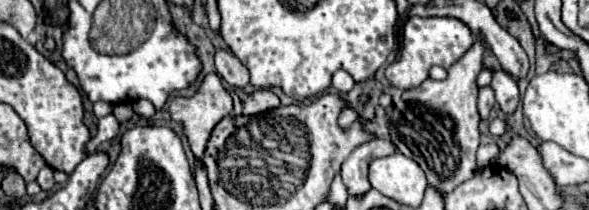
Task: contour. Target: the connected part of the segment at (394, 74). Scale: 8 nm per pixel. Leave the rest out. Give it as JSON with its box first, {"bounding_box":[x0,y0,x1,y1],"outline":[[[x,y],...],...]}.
{"bounding_box":[386,16,474,90],"outline":[[[412,16],[404,26],[402,36],[404,36],[404,42],[402,42],[402,50],[400,50],[400,60],[396,58],[396,62],[392,62],[386,68],[386,78],[392,82],[392,86],[396,86],[400,90],[410,90],[410,88],[420,86],[428,78],[428,70],[434,64],[442,66],[442,68],[450,68],[474,44],[474,36],[472,36],[470,28],[456,18]]]}

